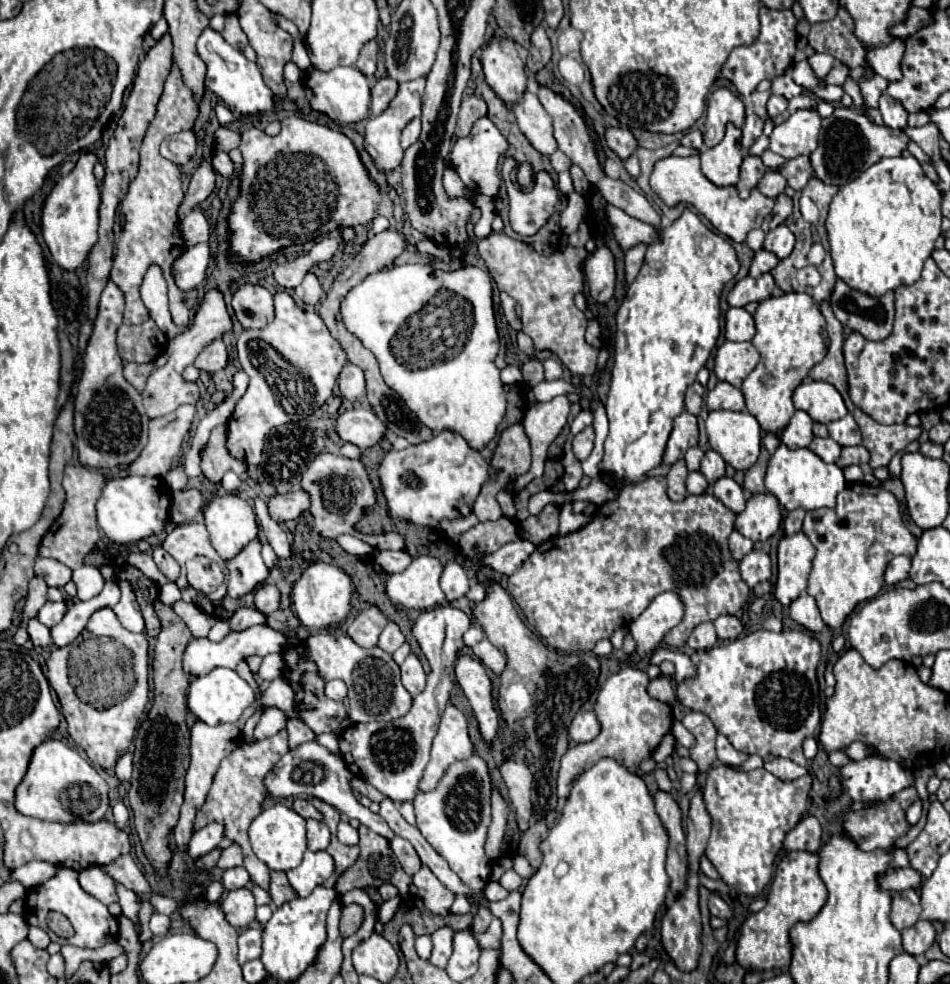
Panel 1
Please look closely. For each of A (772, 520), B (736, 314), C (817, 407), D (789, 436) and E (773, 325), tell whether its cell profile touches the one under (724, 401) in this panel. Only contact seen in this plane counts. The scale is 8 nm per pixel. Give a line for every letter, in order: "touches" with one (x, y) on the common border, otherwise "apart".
A: apart
B: apart
C: apart
D: apart
E: touches (743, 397)

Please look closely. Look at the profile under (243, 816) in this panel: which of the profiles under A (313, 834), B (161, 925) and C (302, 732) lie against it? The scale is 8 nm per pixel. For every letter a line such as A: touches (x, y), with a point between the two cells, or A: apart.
A: apart
B: apart
C: touches (287, 738)

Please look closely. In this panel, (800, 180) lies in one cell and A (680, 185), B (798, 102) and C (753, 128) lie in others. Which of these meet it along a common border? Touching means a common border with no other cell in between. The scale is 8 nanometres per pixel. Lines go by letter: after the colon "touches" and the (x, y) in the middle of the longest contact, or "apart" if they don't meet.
A: apart
B: apart
C: apart

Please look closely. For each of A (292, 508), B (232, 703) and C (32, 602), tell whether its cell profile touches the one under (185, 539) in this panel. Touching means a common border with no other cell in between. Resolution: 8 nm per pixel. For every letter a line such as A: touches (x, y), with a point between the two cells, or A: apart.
A: apart
B: apart
C: apart

